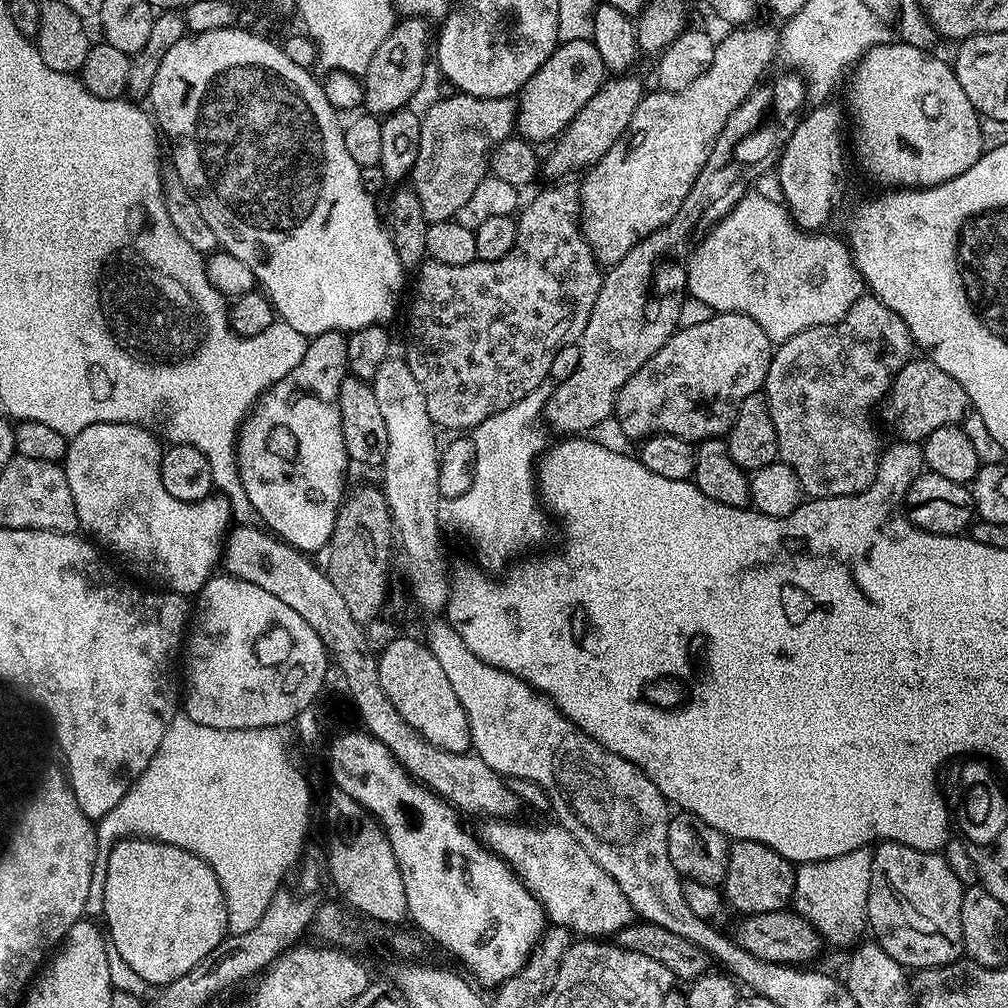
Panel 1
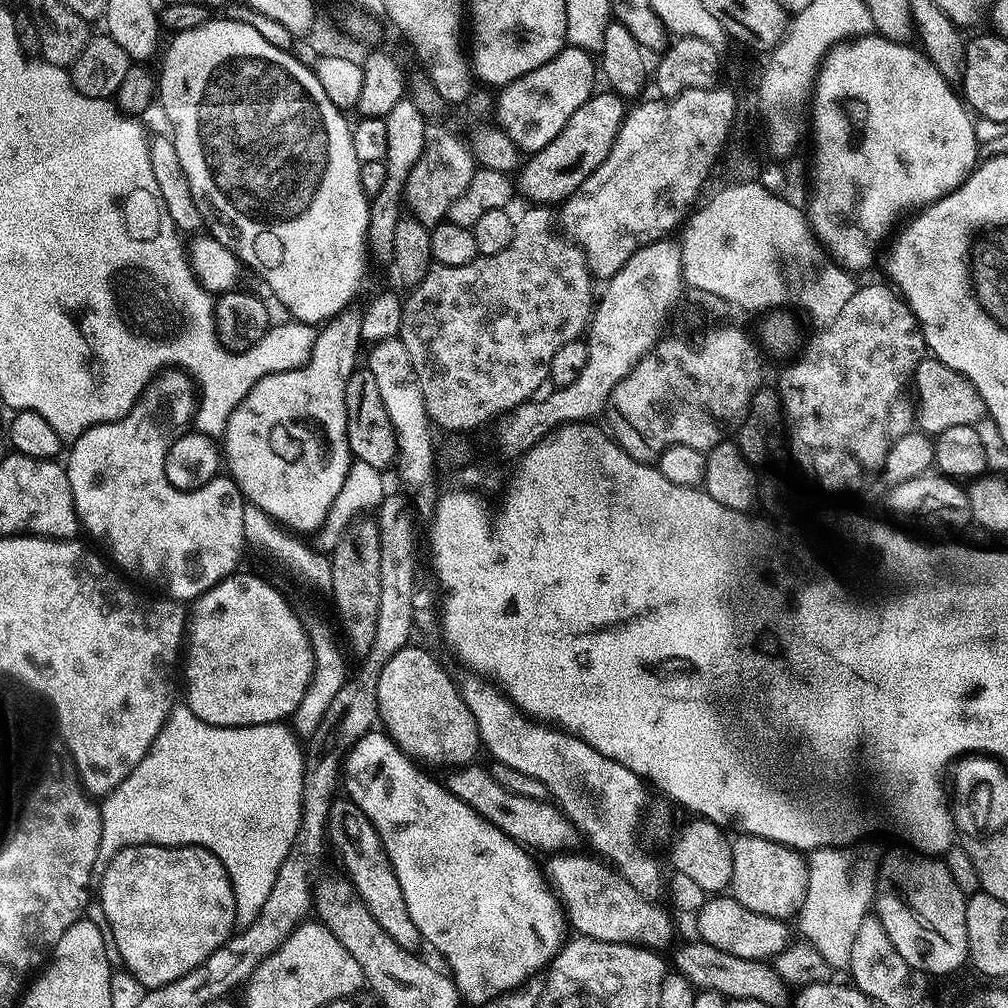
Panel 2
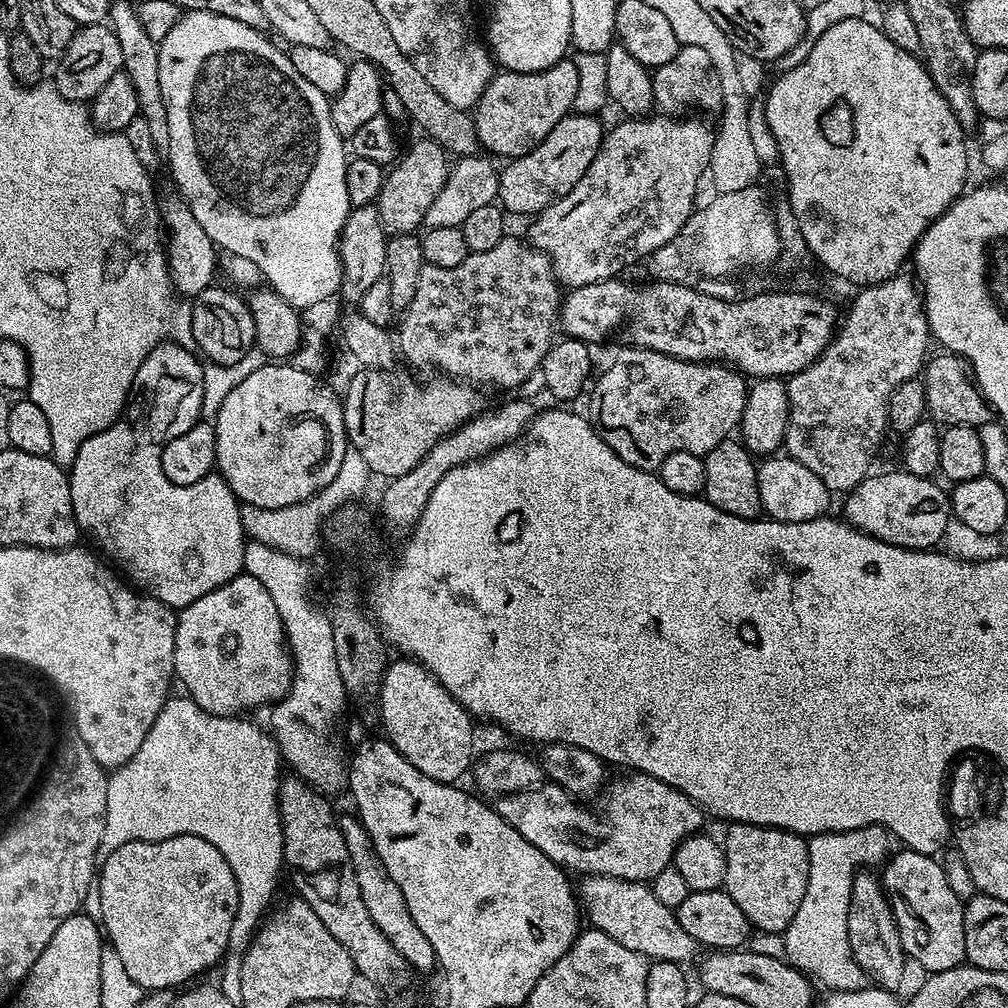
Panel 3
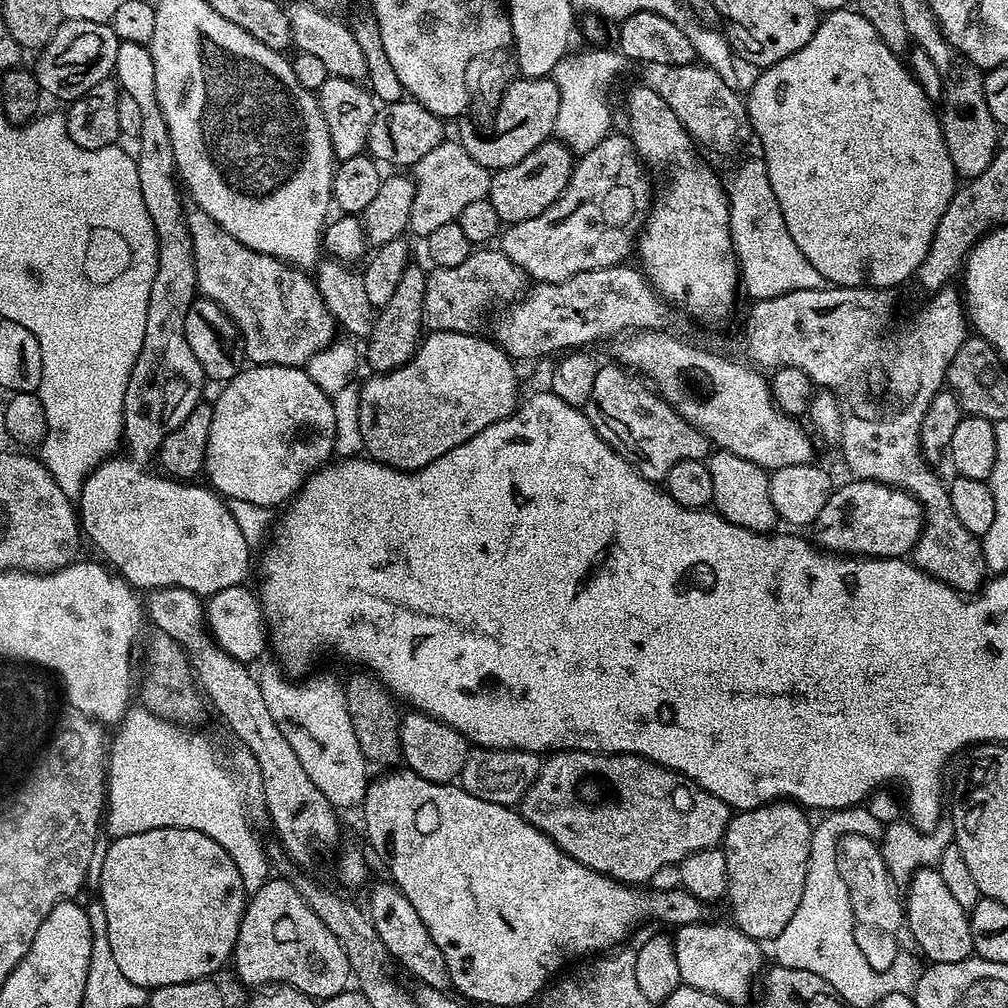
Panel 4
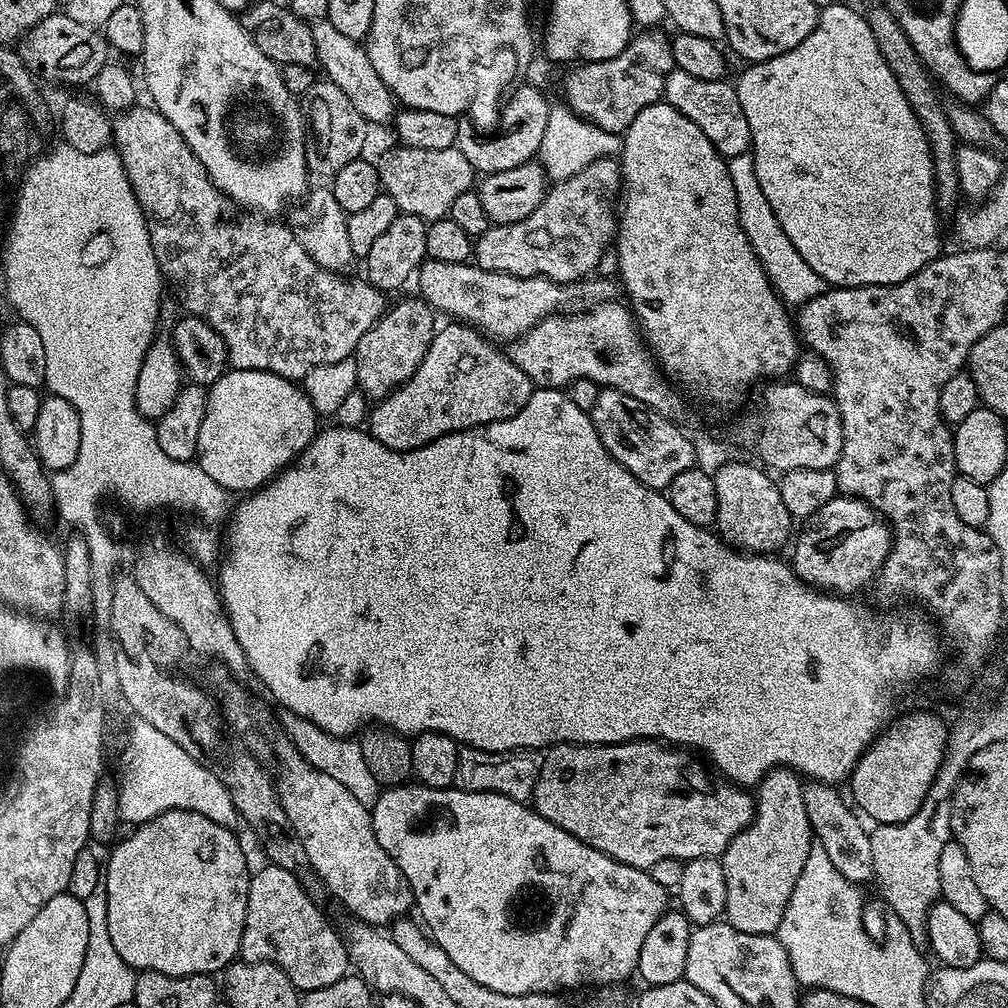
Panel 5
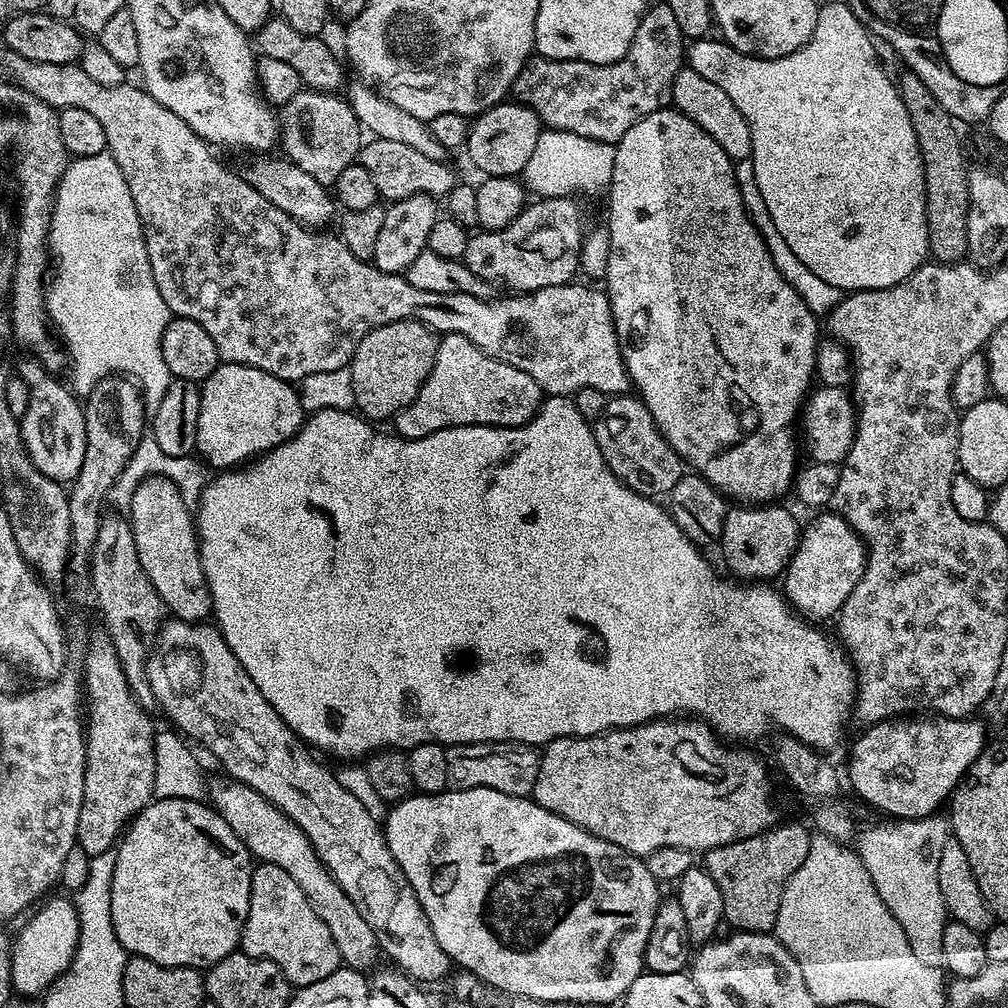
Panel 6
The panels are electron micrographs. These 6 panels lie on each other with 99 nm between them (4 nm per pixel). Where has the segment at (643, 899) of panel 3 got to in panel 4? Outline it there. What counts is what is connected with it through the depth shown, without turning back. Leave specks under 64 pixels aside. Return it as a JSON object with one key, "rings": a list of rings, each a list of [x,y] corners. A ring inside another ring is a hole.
{"rings":[[[708,923],[681,924],[675,929],[680,979],[687,987],[714,994],[734,1006],[740,1006],[751,996],[753,999],[754,985],[765,967],[764,960],[760,957],[761,945],[731,923]]]}

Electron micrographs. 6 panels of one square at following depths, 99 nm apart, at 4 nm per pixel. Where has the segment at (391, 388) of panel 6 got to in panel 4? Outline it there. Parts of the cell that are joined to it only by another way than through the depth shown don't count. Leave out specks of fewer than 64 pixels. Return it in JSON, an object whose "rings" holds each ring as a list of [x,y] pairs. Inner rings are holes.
{"rings":[[[416,262],[409,263],[408,268],[402,274],[402,280],[398,282],[398,287],[394,289],[394,298],[390,298],[390,302],[386,302],[386,306],[379,309],[372,332],[366,338],[368,364],[372,367],[373,373],[393,372],[395,368],[401,368],[407,360],[412,359],[412,355],[419,348],[422,333],[426,328],[424,294],[427,281],[425,269],[420,269]]]}

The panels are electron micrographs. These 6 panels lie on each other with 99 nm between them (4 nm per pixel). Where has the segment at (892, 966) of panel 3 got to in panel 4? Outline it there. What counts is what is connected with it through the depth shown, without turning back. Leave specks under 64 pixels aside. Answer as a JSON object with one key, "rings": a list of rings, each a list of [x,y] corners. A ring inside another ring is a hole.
{"rings":[[[849,832],[847,836],[841,836],[836,847],[836,861],[838,862],[838,874],[842,874],[842,882],[846,882],[846,890],[850,894],[854,942],[858,942],[858,950],[862,950],[862,958],[870,962],[873,970],[876,972],[890,970],[890,966],[902,954],[900,932],[902,936],[902,929],[906,924],[901,885],[896,883],[892,871],[886,866],[880,853],[879,843],[875,839],[872,841],[868,834]]]}

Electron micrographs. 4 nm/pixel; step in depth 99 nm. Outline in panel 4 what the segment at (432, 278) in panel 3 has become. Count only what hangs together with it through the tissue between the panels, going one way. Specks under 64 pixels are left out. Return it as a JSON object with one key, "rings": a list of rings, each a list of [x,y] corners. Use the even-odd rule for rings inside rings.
{"rings":[[[496,246],[473,250],[466,262],[458,266],[433,267],[431,271],[427,273],[424,294],[424,323],[434,332],[479,333],[480,323],[491,308],[499,304],[511,305],[526,291],[524,271],[514,266],[514,262],[510,262],[510,258],[506,258],[506,254]]]}

